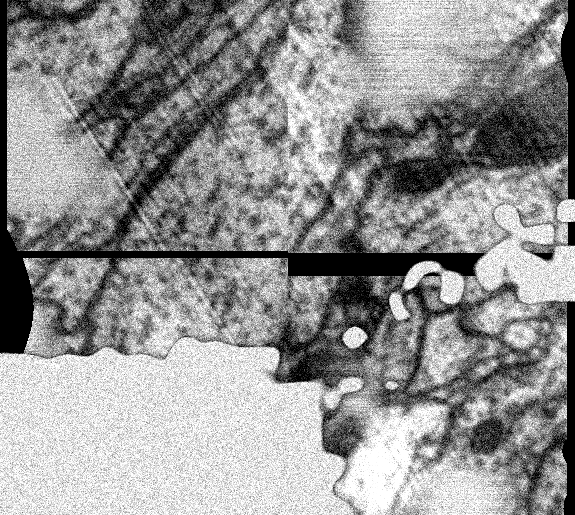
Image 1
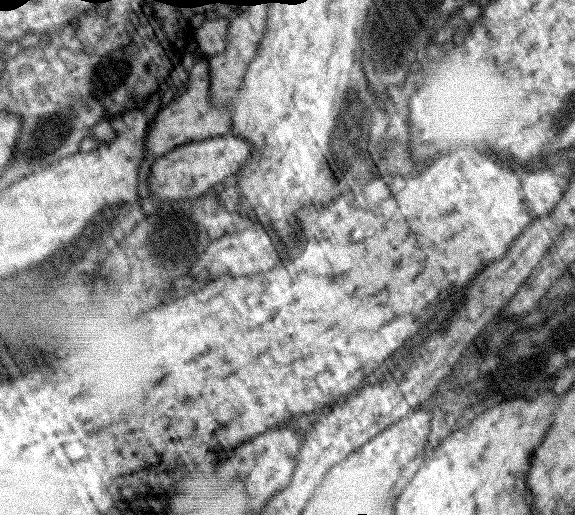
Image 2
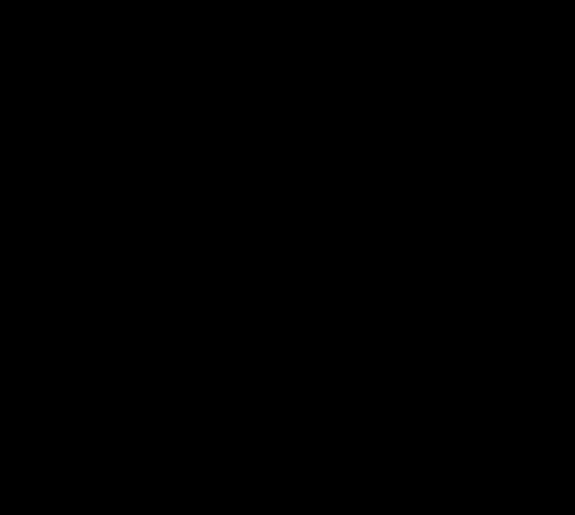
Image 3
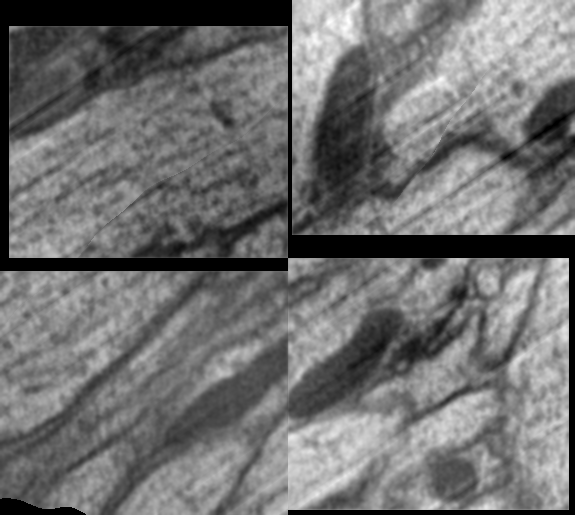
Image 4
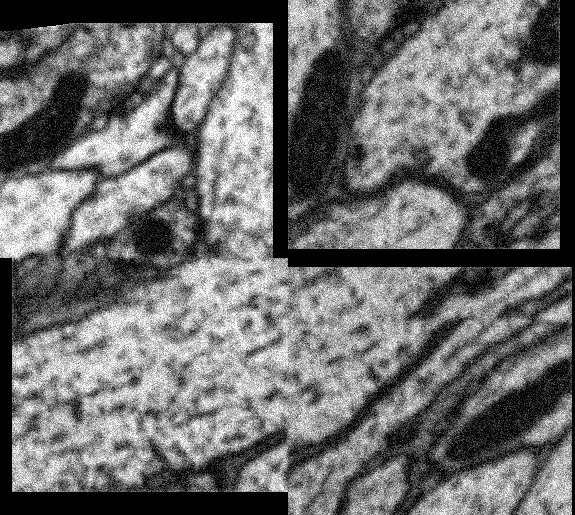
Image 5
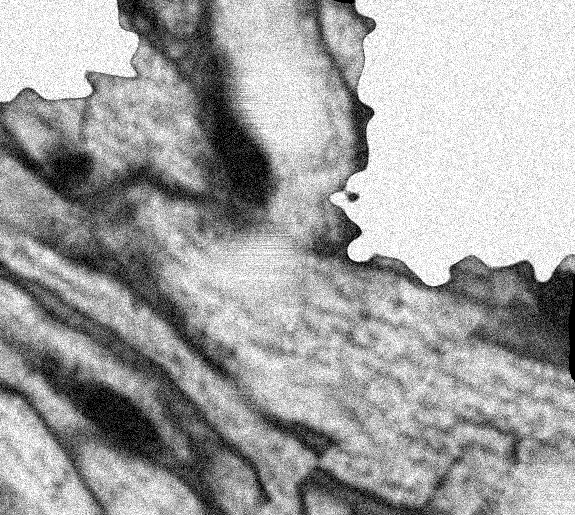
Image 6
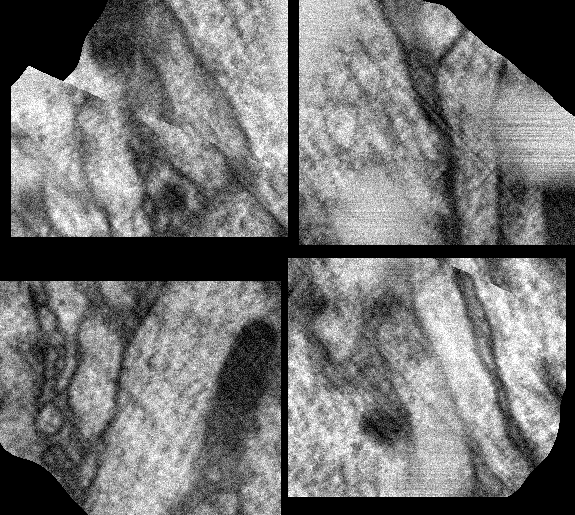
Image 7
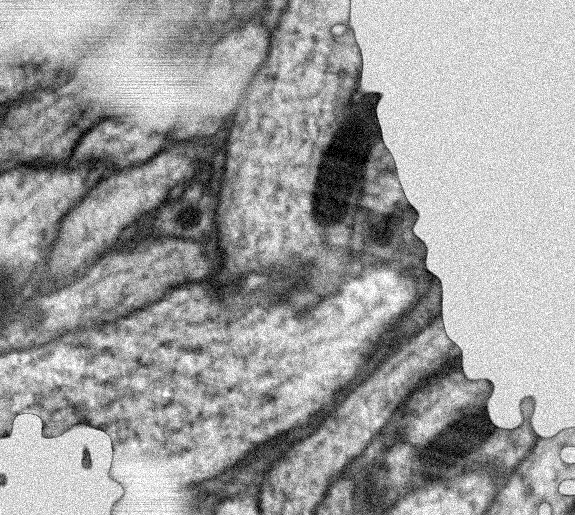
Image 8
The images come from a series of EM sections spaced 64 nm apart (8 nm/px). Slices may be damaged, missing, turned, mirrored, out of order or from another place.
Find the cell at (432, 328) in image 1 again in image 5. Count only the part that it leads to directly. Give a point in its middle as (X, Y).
(130, 139)

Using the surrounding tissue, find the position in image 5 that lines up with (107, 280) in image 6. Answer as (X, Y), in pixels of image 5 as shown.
(455, 301)

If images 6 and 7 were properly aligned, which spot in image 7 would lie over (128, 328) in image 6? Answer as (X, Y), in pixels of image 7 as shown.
(441, 273)

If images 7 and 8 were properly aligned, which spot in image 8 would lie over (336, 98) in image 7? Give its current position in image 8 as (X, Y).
(203, 390)

